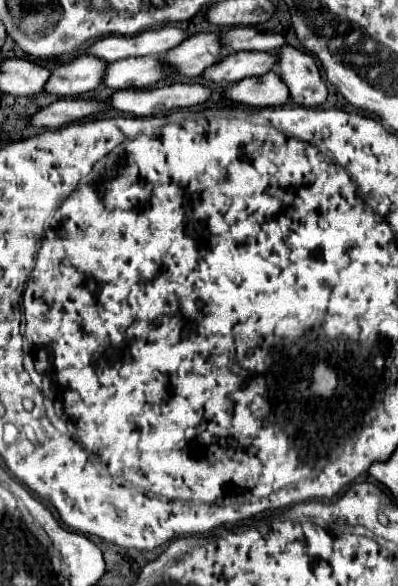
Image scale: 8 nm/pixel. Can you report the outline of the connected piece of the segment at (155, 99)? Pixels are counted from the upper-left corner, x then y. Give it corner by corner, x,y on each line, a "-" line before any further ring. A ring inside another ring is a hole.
172,83
154,89
126,89
112,95
112,107
130,115
150,117
158,111
194,107
212,97
212,89
200,83

